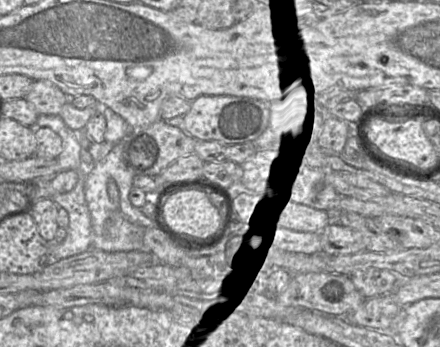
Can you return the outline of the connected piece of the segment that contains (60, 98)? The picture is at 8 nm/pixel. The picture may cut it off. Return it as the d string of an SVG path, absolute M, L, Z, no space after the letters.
M34 81L25 99L39 115L59 115L69 100L58 87L45 81Z

